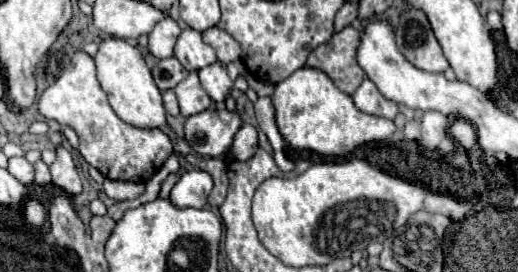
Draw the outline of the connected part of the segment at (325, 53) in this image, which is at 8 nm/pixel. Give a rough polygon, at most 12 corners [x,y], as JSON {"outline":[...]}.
{"outline":[[336,32],[306,64],[352,94],[366,76],[356,62],[360,32]]}

